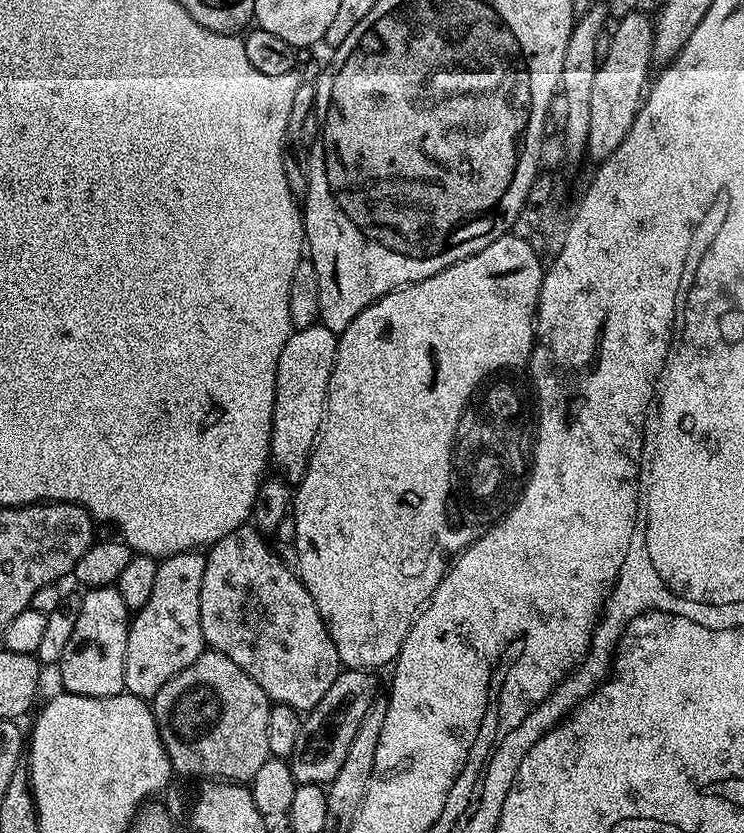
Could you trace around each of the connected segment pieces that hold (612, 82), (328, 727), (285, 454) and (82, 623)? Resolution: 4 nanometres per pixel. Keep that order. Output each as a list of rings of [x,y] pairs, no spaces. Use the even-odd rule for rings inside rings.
[[[637,10],[619,17],[611,29],[612,41],[607,41],[600,65],[594,74],[590,101],[590,134],[588,135],[587,159],[603,162],[622,146],[622,138],[630,134],[630,126],[640,113],[641,103],[650,84],[648,67],[653,67],[652,43],[654,20],[644,10]]]
[[[343,669],[330,689],[326,690],[322,701],[303,717],[290,757],[297,785],[312,783],[326,786],[334,774],[338,774],[338,769],[346,759],[346,750],[350,750],[351,739],[378,694],[376,680],[372,676],[375,675],[363,669]]]
[[[319,322],[308,328],[297,328],[286,342],[282,358],[278,358],[270,460],[292,482],[299,482],[304,476],[312,447],[320,435],[324,410],[328,407],[328,383],[334,370],[337,339],[337,333]]]
[[[116,587],[89,588],[80,596],[78,622],[58,665],[60,684],[64,692],[73,692],[90,698],[119,696],[124,692],[124,667],[130,610],[122,602]]]

